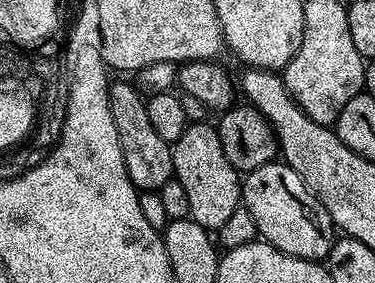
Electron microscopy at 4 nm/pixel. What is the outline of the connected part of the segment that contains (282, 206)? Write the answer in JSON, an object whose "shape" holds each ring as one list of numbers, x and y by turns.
{"shape":[[282,160,252,170,242,179,241,206,253,216,253,224,259,229,258,237,289,256,323,260,337,241,337,230,329,212,325,212,305,180]]}

